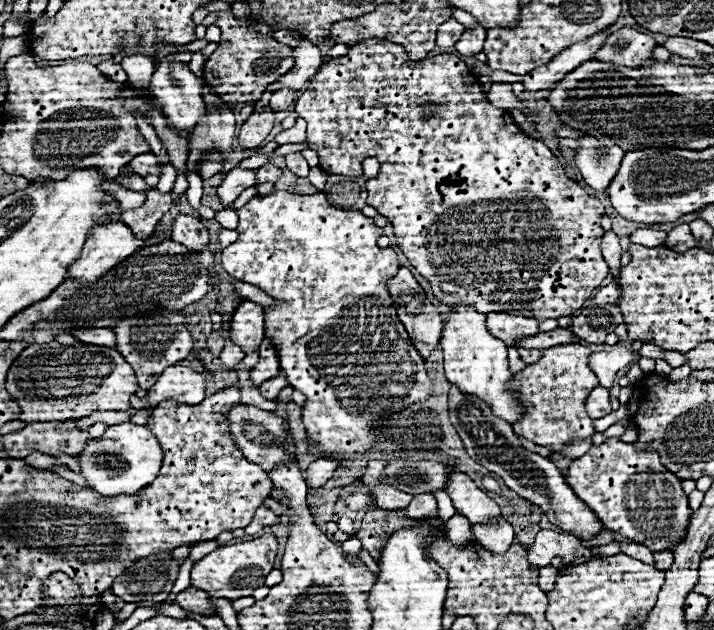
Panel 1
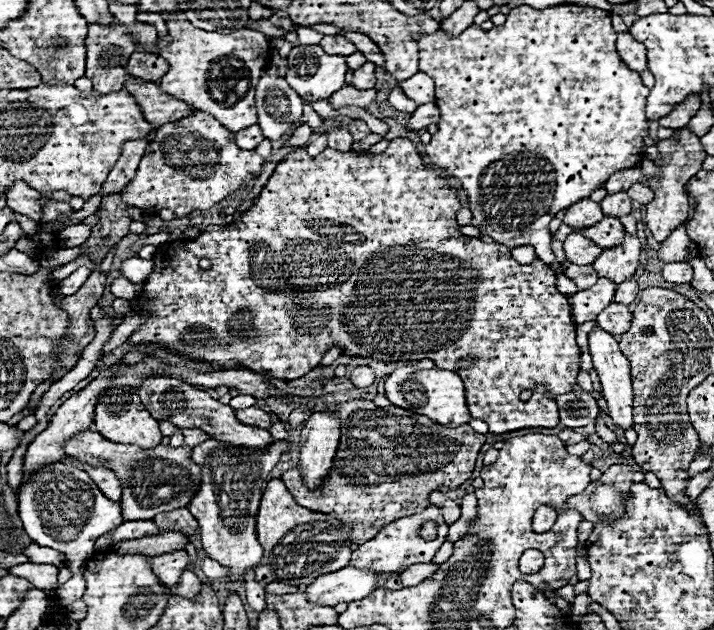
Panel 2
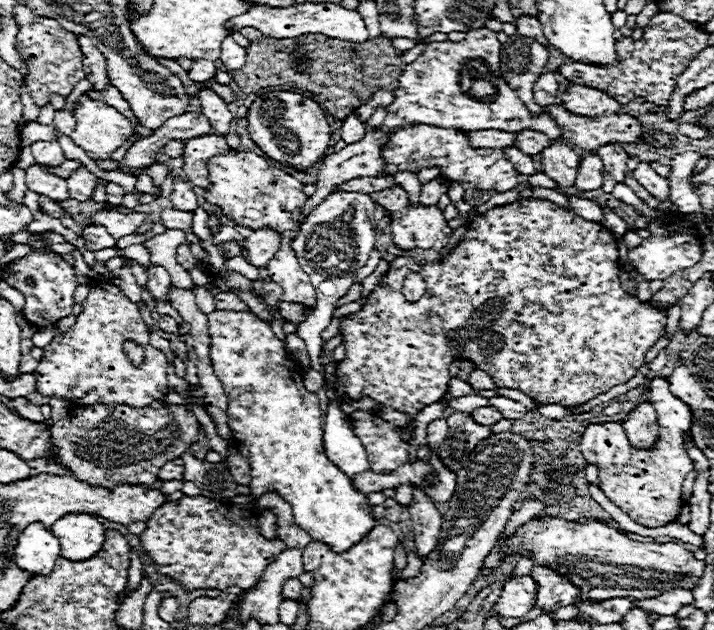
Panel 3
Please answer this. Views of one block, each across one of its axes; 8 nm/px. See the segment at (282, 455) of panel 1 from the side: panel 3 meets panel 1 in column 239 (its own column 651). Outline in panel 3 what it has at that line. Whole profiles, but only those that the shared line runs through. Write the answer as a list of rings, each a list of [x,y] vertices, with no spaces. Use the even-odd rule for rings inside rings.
[[[636,404],[622,420],[622,428],[634,448],[652,448],[658,438],[658,422],[652,404]]]

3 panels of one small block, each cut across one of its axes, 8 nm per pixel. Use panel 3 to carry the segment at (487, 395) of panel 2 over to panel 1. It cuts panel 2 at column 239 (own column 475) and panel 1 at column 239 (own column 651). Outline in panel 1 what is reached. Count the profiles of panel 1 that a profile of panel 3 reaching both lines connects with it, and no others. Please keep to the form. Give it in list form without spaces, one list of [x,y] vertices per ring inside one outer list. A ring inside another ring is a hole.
[[[244,300],[232,314],[230,340],[242,348],[244,354],[256,352],[264,340],[264,308],[260,304]]]

